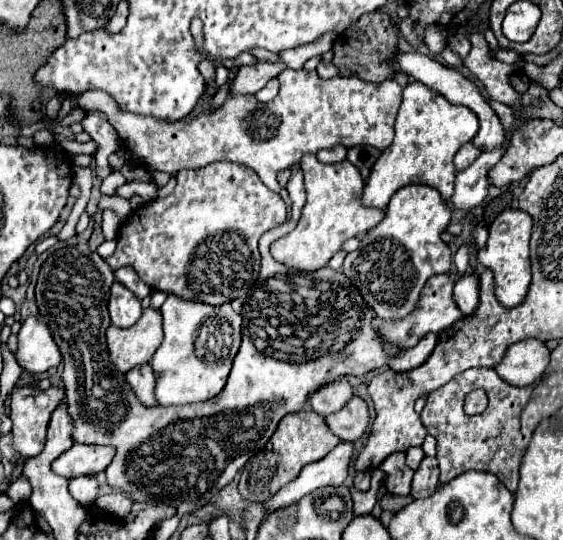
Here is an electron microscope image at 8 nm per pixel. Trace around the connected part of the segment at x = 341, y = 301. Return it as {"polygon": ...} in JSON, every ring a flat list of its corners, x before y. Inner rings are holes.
{"polygon":[[290,217,290,221,260,237,262,269,258,281,254,283,254,289,250,289,242,305,242,347,232,363,226,389,222,389,222,393,214,401,204,401,198,405,156,405,154,409,142,409,130,385,126,385,124,375,120,375,114,365,110,365,106,353,106,329,110,327,108,297,114,283,112,269,98,253,92,253,86,243,66,245,48,255,38,273,36,303,40,317,46,319,46,325,64,359,62,379,66,383,66,399,70,405,70,415,74,419,72,437,76,443,112,445,116,449,112,463,104,471,106,481,112,489,122,491,132,501,144,505,174,505,178,515,194,513,208,505,210,499,222,491,222,485,226,487,228,483,232,483,236,473,258,451,258,447,266,445,284,415,304,409,308,393,312,393,314,389,344,375,364,375,368,371,380,369,382,365,390,365,394,371,410,371,422,365,426,357,430,357,438,341,438,337,432,333,426,335,414,349,400,351,396,357,388,357,382,349,380,337,372,331,374,313,370,311,366,301,362,301,360,293,350,285,344,273,332,271,330,267,306,273,280,265,272,259,268,251,270,243,294,229,294,223,298,223,298,219,300,217]]}

